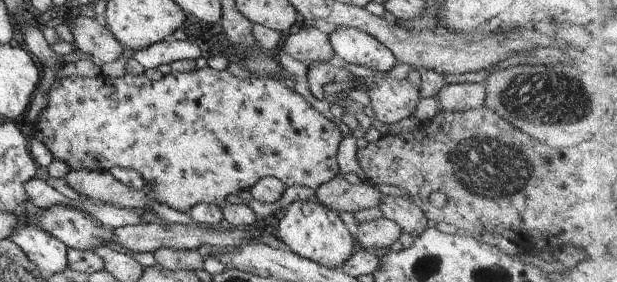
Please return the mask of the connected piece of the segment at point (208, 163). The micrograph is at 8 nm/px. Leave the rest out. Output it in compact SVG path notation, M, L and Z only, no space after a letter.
M206 67L196 69L190 72L179 73L171 71L170 74L162 76L157 82L148 81L143 73L132 75L125 73L121 77L109 78L102 75L96 77L78 77L68 76L59 77L51 83L51 86L46 92L45 106L38 112L33 122L26 122L25 131L27 136L39 140L55 160L60 160L73 171L109 171L113 167L122 169L131 169L137 172L144 180L144 185L149 186L149 198L166 204L173 210L179 212L188 212L188 210L199 203L214 204L220 208L225 206L225 203L236 200L236 194L240 190L251 188L257 180L263 177L275 177L280 180L285 187L287 186L309 186L311 190L316 190L323 183L331 180L337 172L337 146L342 139L339 130L337 129L336 120L327 120L313 107L308 105L299 94L294 90L288 90L287 87L277 79L265 77L256 79L244 78L231 75L227 71L218 71Z

